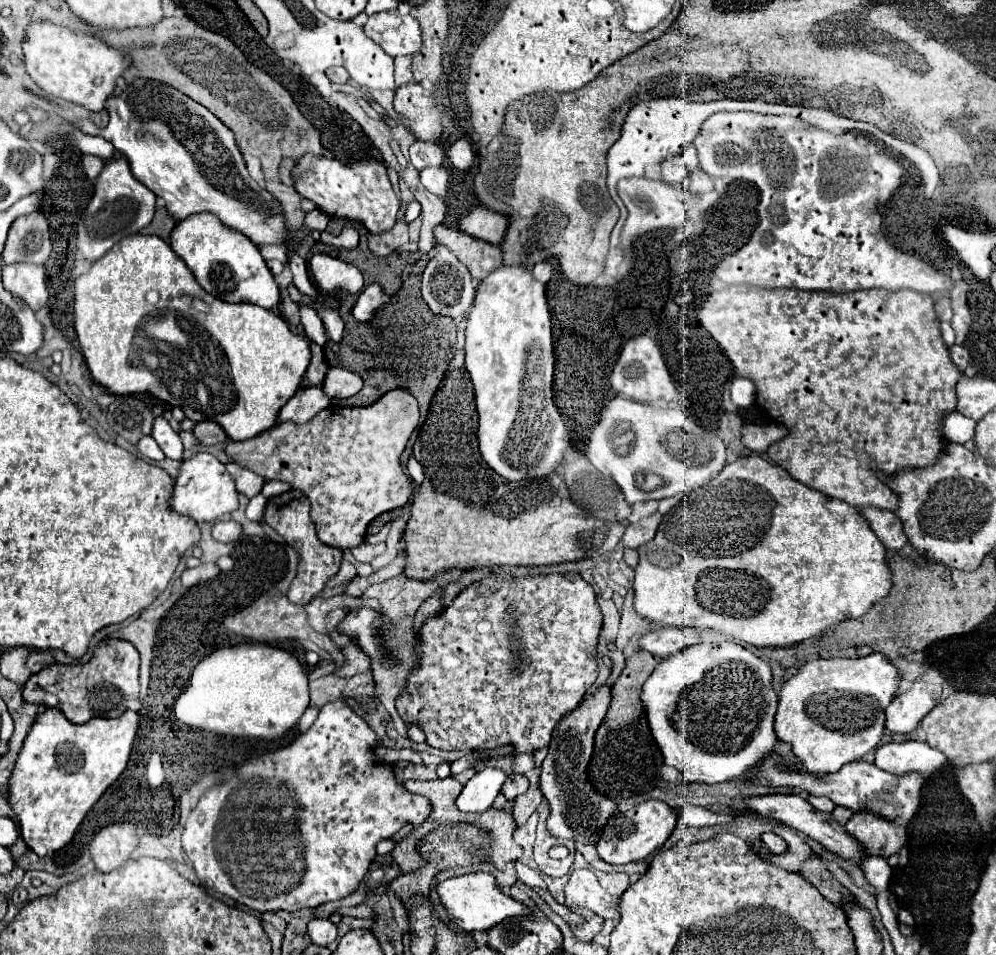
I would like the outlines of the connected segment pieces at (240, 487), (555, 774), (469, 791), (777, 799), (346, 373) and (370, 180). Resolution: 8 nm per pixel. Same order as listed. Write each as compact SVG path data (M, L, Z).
M233 461L225 463L225 467L231 473L231 477L235 479L237 491L243 491L247 497L255 497L257 493L261 493L265 481L259 475L255 475L253 471L247 471L245 467L241 467L241 465L233 463Z
M601 685L589 699L585 699L577 711L565 715L553 731L549 753L541 765L539 791L549 803L547 831L557 839L571 839L579 843L597 843L607 821L617 813L617 803L599 793L589 777L587 767L593 755L593 737L599 729L611 701L611 687Z
M487 767L477 771L467 781L461 795L457 797L457 807L461 811L471 811L471 813L485 811L487 807L493 805L505 779L507 779L507 773L499 767Z
M773 793L773 795L747 797L747 799L743 799L743 801L745 801L745 805L747 805L749 809L753 809L755 813L789 825L791 829L795 829L795 831L799 831L799 833L803 833L803 835L807 835L807 837L819 841L819 843L821 843L823 847L827 847L829 851L833 851L833 853L837 853L837 855L841 855L841 857L845 857L845 859L849 859L849 861L853 861L853 863L859 863L859 859L865 857L863 847L861 847L859 843L855 843L855 839L851 839L851 835L847 835L847 833L843 831L843 827L841 827L837 821L833 821L833 817L831 817L829 813L821 813L821 811L813 809L813 807L811 807L805 799L801 799L799 795L793 795L793 793L791 793L791 795Z
M329 367L323 379L323 391L331 399L353 397L361 387L363 387L363 381L359 379L359 375L341 367Z
M305 155L293 169L295 189L317 203L321 211L331 217L345 217L361 221L371 233L383 233L393 227L399 213L399 199L389 183L387 169L379 161L357 161L341 165L337 159Z

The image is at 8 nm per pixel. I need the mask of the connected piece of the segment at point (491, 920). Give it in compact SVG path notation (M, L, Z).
M469 873L461 877L453 877L447 881L441 881L437 885L437 893L441 897L443 907L447 913L453 917L453 921L463 929L463 931L489 931L491 927L503 923L505 919L511 917L529 917L533 915L533 909L523 905L521 901L505 895L497 883L497 879L491 873Z

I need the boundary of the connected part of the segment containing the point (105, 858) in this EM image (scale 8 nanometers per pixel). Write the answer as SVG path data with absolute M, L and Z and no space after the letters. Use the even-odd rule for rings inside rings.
M117 823L103 827L89 843L95 869L101 873L115 871L129 859L131 851L137 847L137 841L139 837L135 825L131 823Z

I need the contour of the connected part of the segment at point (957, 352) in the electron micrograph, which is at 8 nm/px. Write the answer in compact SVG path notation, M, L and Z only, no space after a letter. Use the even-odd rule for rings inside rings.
M951 345L949 353L951 353L953 363L963 371L967 367L967 363L969 363L969 351L965 347L961 347L961 345Z

